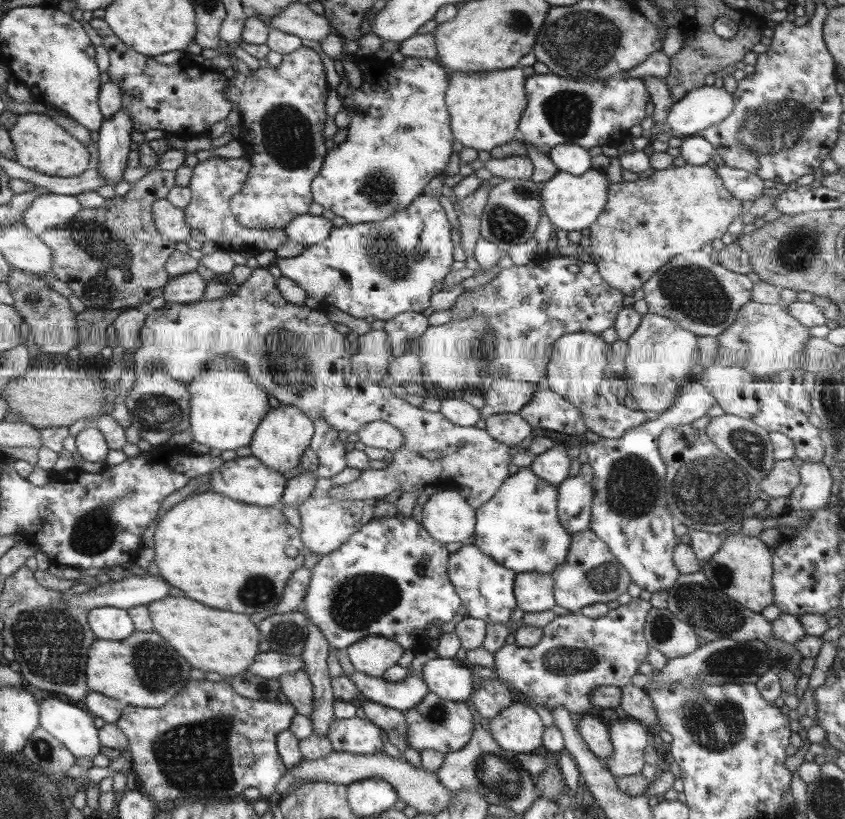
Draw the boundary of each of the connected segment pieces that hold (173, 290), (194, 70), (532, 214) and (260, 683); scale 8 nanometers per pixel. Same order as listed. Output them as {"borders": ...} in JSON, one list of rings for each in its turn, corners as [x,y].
{"borders":[[[[195,271],[169,277],[162,298],[166,304],[173,302],[177,304],[193,303],[203,296],[205,286],[207,286],[207,282],[203,281]]],[[[93,17],[87,22],[108,51],[108,76],[123,91],[123,108],[130,115],[132,130],[142,134],[146,130],[162,130],[166,134],[182,131],[197,134],[206,132],[212,124],[223,120],[231,112],[231,102],[222,95],[228,80],[221,76],[221,72],[207,71],[205,66],[183,66],[183,60],[163,65],[153,57],[131,50],[104,18]]],[[[522,179],[503,180],[495,184],[489,190],[487,202],[481,214],[480,237],[496,245],[501,252],[509,246],[523,244],[525,240],[531,238],[542,211],[539,199],[541,188],[541,183]]],[[[246,671],[227,679],[233,690],[249,700],[277,701],[281,696],[278,680],[249,675]]]]}

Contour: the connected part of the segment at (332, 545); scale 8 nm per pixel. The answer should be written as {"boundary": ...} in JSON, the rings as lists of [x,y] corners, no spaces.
{"boundary":[[[349,467],[343,468],[335,476],[316,478],[311,494],[298,506],[297,512],[300,518],[302,545],[317,557],[330,554],[337,550],[349,537],[358,532],[363,525],[371,521],[373,517],[374,500],[336,500],[328,497],[328,490],[337,485],[353,482],[362,470]]]}

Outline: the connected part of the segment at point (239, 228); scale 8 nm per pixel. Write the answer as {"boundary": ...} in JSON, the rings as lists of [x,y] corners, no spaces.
{"boundary":[[[214,154],[208,160],[198,162],[196,166],[193,166],[188,185],[189,191],[191,191],[191,200],[183,209],[183,215],[185,215],[185,225],[193,233],[201,232],[207,239],[206,242],[198,245],[202,255],[211,254],[217,250],[225,250],[227,252],[247,252],[247,254],[255,256],[263,250],[275,251],[275,248],[287,240],[283,229],[249,229],[239,224],[235,215],[231,214],[231,196],[242,190],[250,168],[250,163],[245,157],[227,159],[216,157]]]}

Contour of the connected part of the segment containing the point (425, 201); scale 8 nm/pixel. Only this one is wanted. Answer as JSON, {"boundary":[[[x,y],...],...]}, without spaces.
{"boundary":[[[428,193],[419,195],[405,210],[395,212],[385,220],[333,227],[322,243],[304,247],[294,258],[276,257],[274,263],[281,276],[303,289],[306,297],[331,304],[353,318],[373,316],[375,320],[386,321],[401,313],[422,313],[429,306],[430,298],[442,290],[443,276],[453,264],[451,252],[449,222],[435,196]]]}

